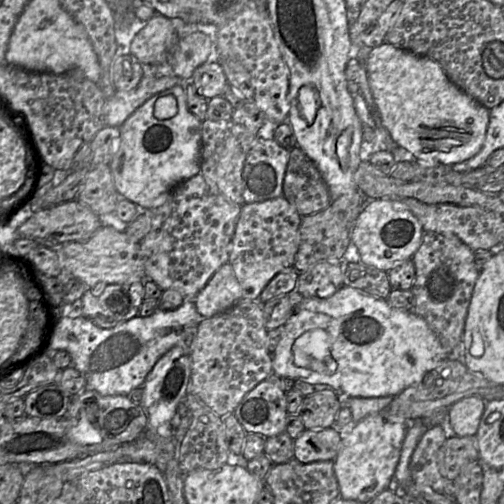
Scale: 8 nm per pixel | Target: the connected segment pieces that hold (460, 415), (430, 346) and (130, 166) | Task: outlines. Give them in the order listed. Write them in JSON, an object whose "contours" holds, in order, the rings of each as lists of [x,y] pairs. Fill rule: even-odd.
{"contours":[[[[468,396],[448,409],[450,424],[459,437],[475,436],[485,409],[485,402],[479,396]]],[[[342,285],[328,297],[295,298],[293,312],[283,325],[283,335],[272,354],[272,373],[281,378],[328,384],[340,397],[341,407],[351,397],[397,396],[448,358],[427,322],[414,311],[393,307],[387,300]]],[[[183,85],[154,94],[120,127],[120,137],[109,167],[118,194],[141,209],[163,204],[165,196],[175,186],[200,173],[202,121],[189,111],[186,99]],[[165,95],[176,98],[177,113],[172,118],[159,120],[153,115],[154,105],[159,97]]]]}

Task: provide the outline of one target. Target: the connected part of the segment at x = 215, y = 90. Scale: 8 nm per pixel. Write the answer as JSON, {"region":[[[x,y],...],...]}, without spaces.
{"region":[[[207,61],[197,67],[190,79],[196,93],[207,100],[223,96],[227,79],[219,61]]]}

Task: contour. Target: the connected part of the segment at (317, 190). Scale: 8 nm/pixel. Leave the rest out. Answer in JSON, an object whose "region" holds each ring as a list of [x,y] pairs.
{"region":[[[299,147],[289,150],[283,179],[283,196],[301,217],[324,210],[331,203],[320,172]]]}

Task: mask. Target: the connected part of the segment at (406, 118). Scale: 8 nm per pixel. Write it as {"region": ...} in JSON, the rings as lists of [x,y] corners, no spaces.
{"region":[[[384,42],[372,48],[366,69],[384,128],[396,145],[412,153],[417,161],[452,165],[481,150],[490,110],[458,88],[436,61]]]}

